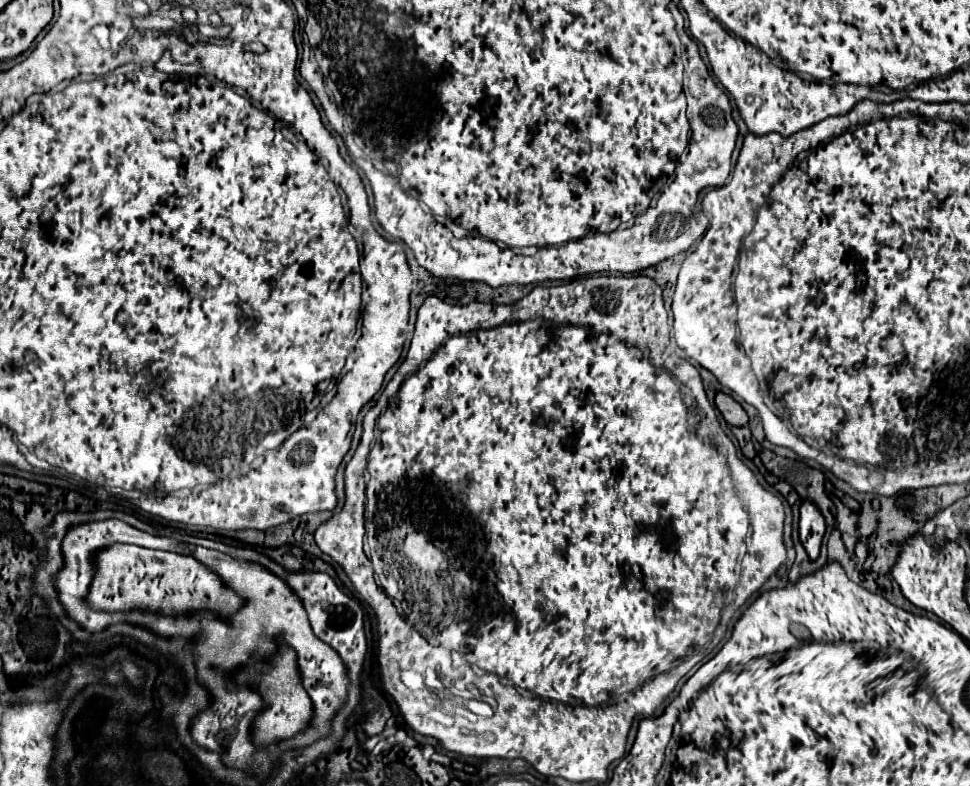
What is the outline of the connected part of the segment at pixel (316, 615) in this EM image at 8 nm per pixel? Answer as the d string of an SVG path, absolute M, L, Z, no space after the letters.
M284 571L280 577L286 577L288 585L294 587L294 591L302 597L314 633L340 653L354 683L362 681L364 663L366 663L366 655L368 655L368 643L366 643L366 631L364 631L364 611L362 611L360 601L346 595L328 573Z

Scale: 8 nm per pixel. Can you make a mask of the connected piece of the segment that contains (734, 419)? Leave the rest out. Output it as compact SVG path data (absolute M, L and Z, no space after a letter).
M718 393L716 395L716 407L718 411L722 413L722 417L730 423L730 425L736 425L736 427L742 427L748 423L748 415L746 411L726 393Z

